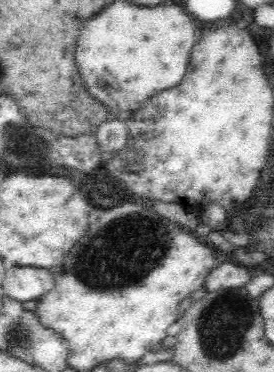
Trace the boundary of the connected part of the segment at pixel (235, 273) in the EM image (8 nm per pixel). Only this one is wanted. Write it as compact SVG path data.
M221 259L207 275L204 286L209 291L246 287L255 276L257 276L257 271L253 267Z

